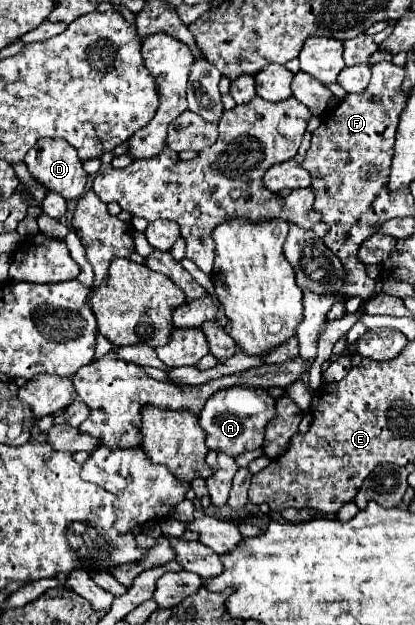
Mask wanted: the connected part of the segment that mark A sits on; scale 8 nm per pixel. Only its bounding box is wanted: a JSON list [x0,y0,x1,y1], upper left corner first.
[201,387,275,455]

